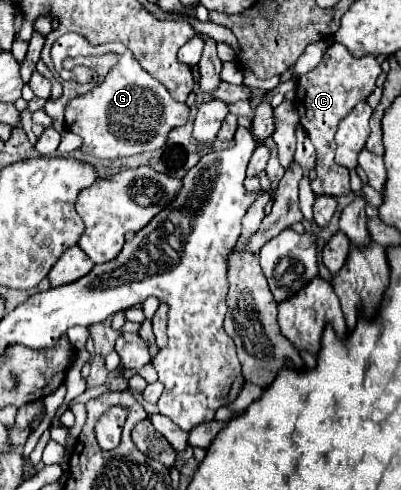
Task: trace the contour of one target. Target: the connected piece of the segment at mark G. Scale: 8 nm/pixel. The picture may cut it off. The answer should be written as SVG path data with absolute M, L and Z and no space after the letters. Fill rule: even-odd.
M70 32L60 36L51 48L51 58L59 76L68 71L62 66L65 58L92 56L116 52L118 64L108 72L106 80L92 88L88 94L76 96L66 104L66 128L78 136L82 136L82 152L98 156L98 158L126 158L140 152L152 152L166 142L166 136L172 128L184 126L190 116L190 108L186 102L176 102L170 92L158 84L134 58L134 54L122 42L108 42L100 46L92 46L82 34Z

